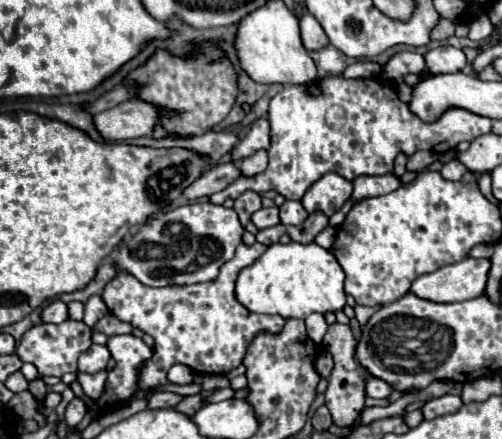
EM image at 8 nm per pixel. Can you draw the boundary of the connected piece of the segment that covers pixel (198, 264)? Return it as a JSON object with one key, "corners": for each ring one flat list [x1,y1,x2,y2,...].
{"corners":[[211,202,179,206,141,224,133,236,127,236,119,244,119,258,115,264,147,286,209,282,215,280,219,268,233,258,237,246,243,242,243,232,245,230,233,208]]}

